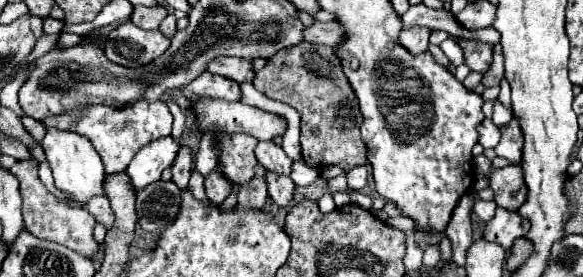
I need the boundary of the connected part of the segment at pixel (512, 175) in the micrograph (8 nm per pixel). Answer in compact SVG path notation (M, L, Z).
M485 155L475 157L473 163L481 173L489 175L491 189L495 191L495 201L499 207L519 209L519 205L523 205L523 201L527 199L527 185L523 185L523 167L521 165L493 169L491 161Z

